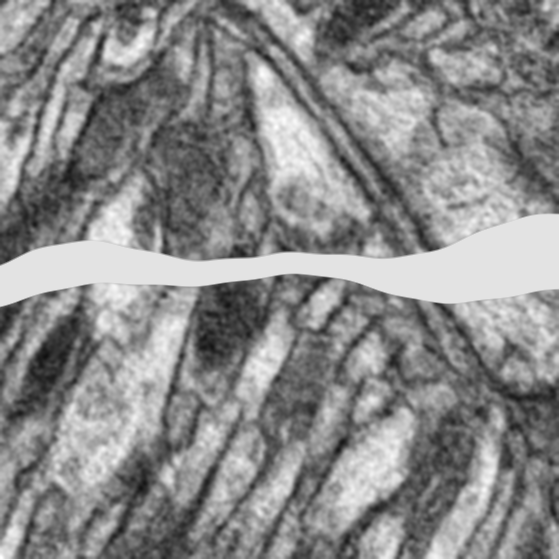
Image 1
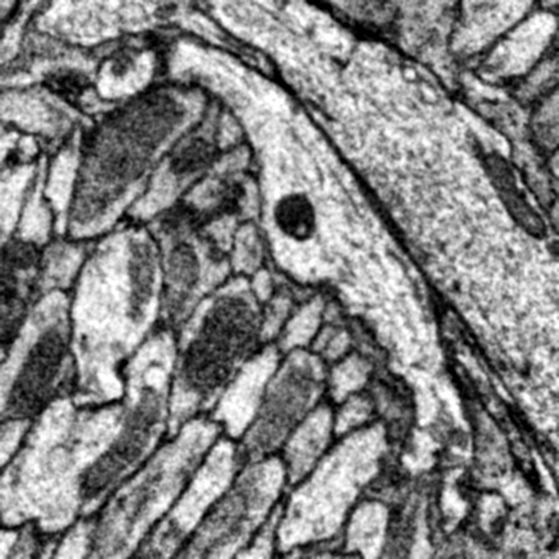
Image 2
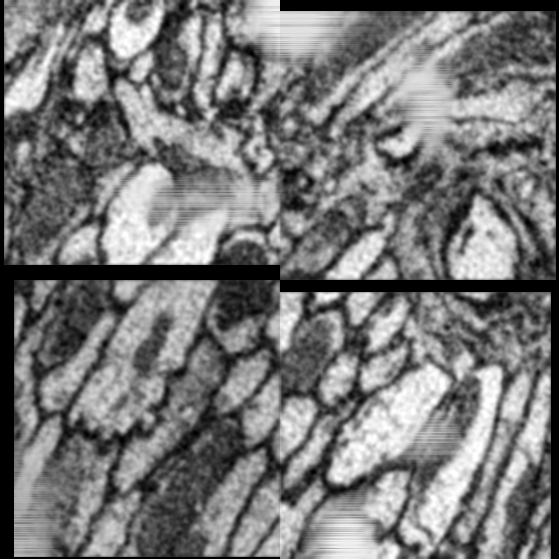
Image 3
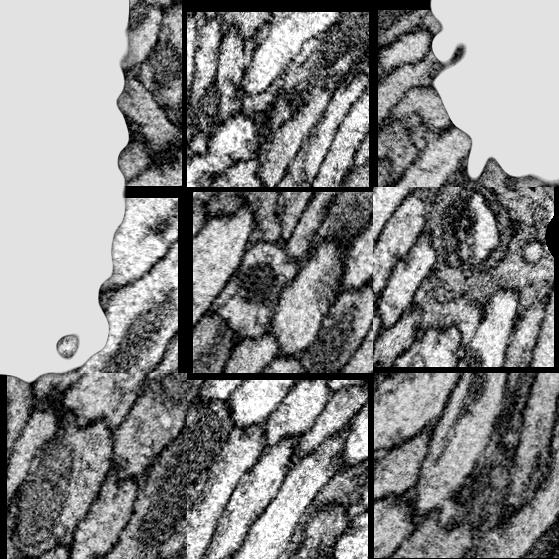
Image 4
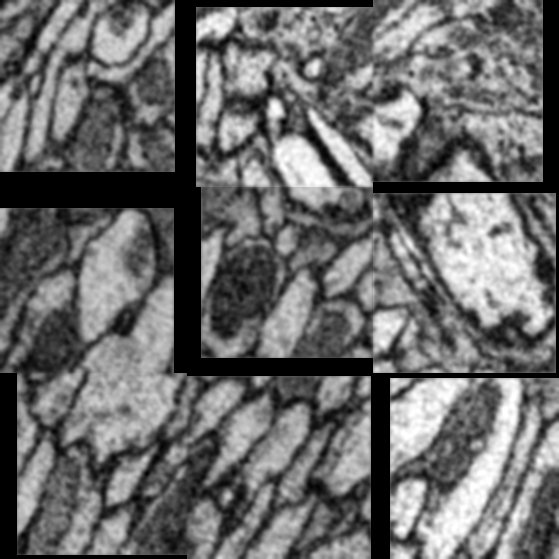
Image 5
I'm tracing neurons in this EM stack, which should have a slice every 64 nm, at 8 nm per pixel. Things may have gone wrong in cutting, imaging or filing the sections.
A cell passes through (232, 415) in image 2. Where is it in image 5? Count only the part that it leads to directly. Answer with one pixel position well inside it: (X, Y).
(284, 328)

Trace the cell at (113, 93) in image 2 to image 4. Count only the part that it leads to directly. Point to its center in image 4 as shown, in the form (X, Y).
(135, 28)

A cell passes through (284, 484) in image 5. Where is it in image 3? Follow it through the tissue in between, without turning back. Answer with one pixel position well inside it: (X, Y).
(311, 455)

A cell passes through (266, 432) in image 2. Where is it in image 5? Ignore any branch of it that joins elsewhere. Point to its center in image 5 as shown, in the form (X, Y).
(336, 323)

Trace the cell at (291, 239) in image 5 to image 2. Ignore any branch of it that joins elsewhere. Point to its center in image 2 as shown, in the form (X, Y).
(264, 286)

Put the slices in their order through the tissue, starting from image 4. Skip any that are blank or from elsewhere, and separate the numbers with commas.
4, 3, 5, 1, 2

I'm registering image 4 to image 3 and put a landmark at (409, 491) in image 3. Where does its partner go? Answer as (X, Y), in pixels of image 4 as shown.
(412, 477)

